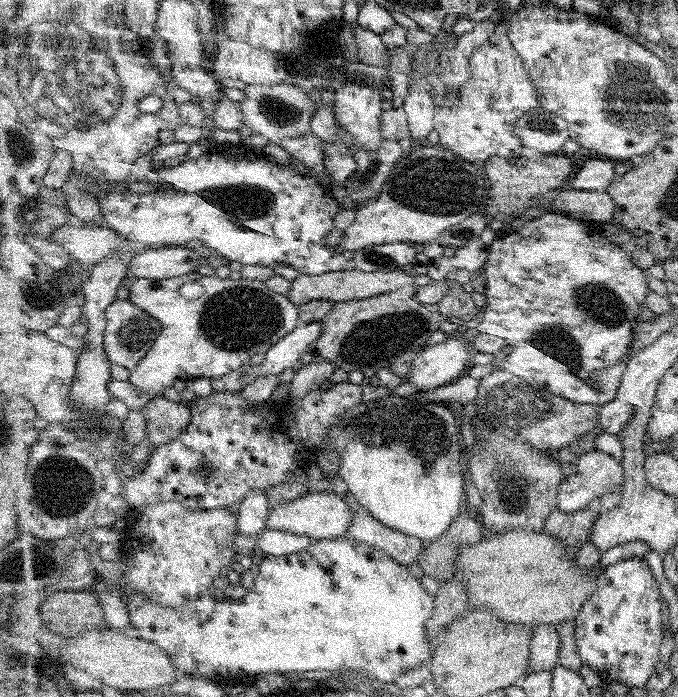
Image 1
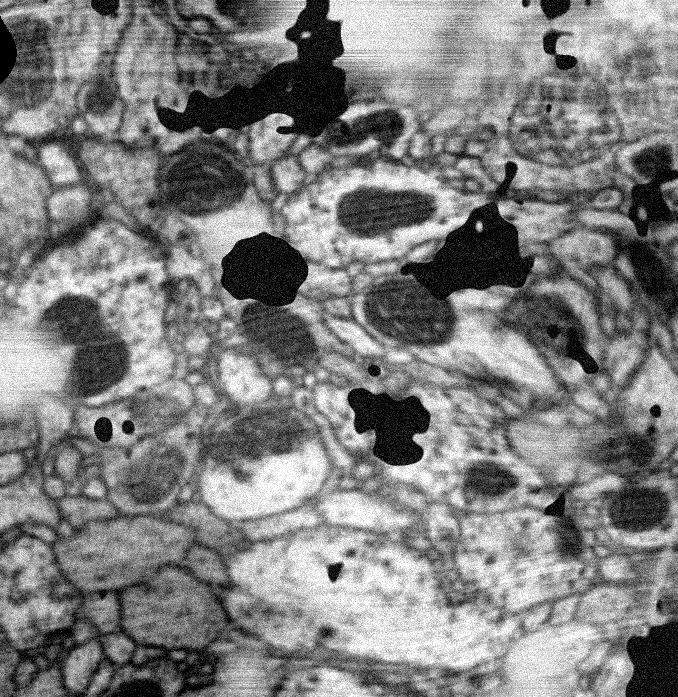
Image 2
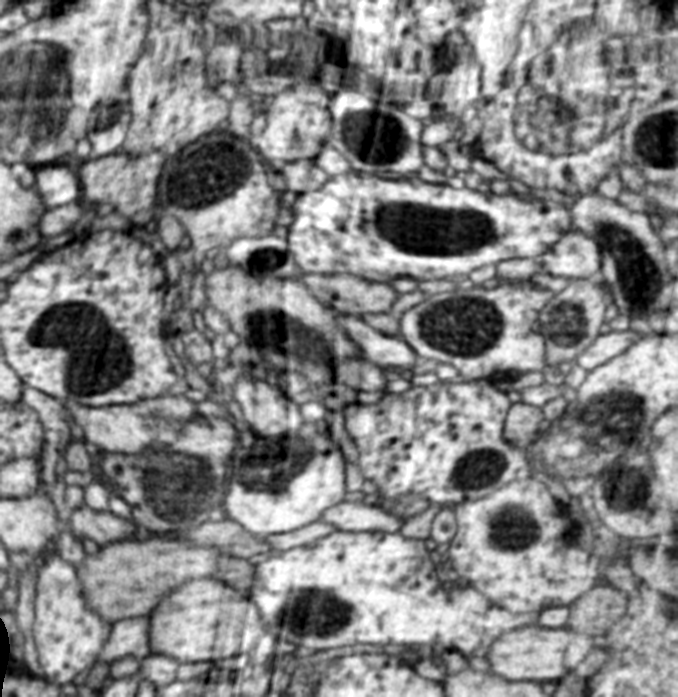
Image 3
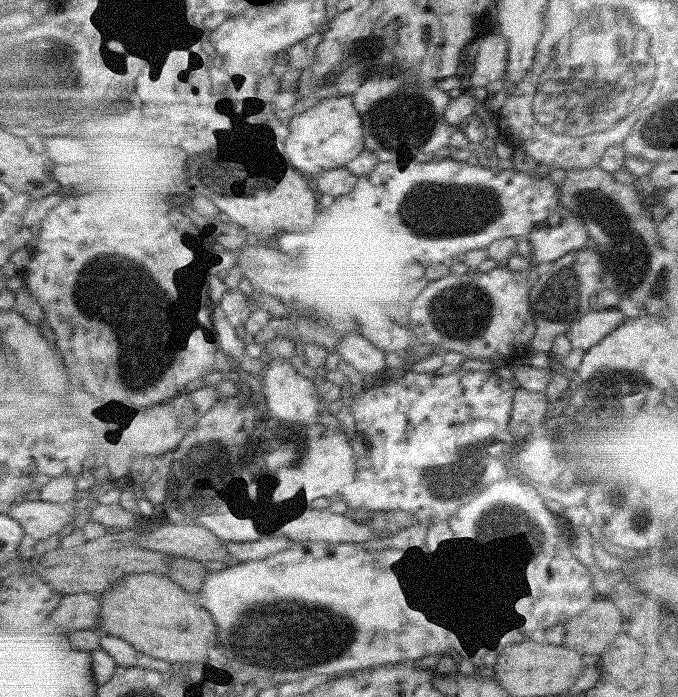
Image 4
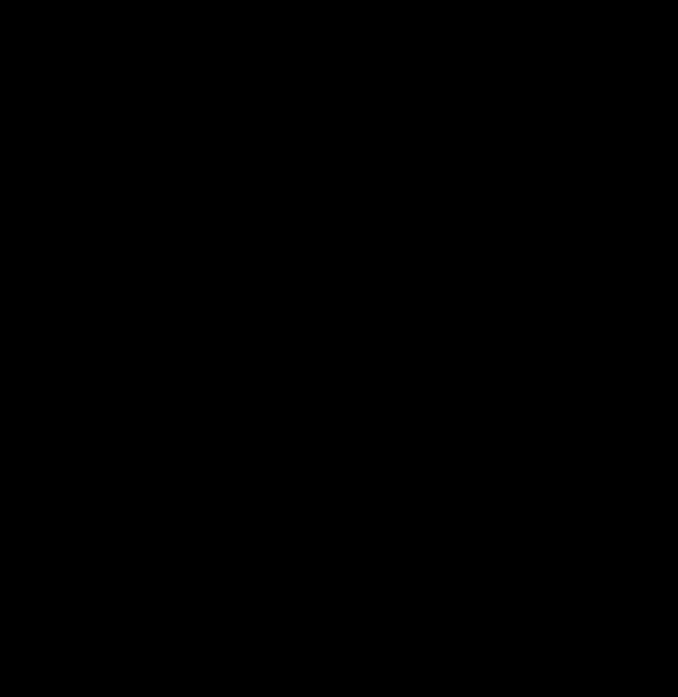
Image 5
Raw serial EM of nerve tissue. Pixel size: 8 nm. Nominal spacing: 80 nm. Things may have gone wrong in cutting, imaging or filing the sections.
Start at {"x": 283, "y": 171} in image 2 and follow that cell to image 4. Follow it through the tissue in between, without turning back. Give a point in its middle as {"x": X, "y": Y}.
{"x": 338, "y": 181}

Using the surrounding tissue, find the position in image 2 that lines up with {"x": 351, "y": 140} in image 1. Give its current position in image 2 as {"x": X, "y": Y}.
{"x": 283, "y": 142}

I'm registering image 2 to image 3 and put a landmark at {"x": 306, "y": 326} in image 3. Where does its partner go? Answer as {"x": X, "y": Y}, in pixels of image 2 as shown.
{"x": 287, "y": 315}

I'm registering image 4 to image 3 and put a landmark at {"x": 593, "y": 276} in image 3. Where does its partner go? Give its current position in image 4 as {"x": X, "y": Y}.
{"x": 584, "y": 250}

